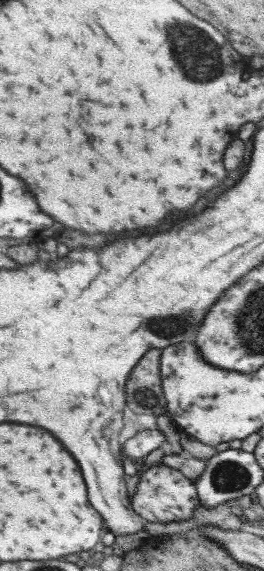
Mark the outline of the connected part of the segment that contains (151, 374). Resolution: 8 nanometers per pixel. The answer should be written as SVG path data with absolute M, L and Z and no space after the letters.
M163 350L149 352L128 380L128 408L135 413L153 414L155 417L169 414L162 381L161 354Z

